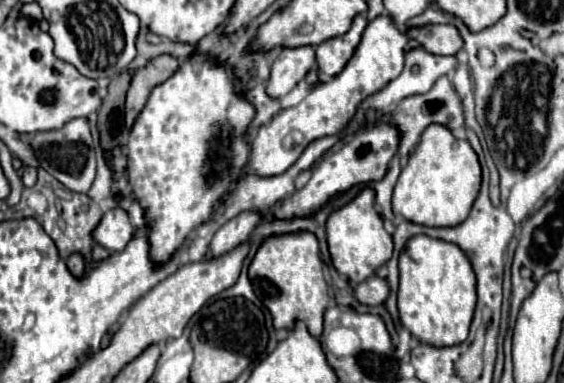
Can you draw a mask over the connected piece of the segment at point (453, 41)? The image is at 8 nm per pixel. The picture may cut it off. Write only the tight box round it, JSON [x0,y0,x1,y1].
[415,25,463,55]

